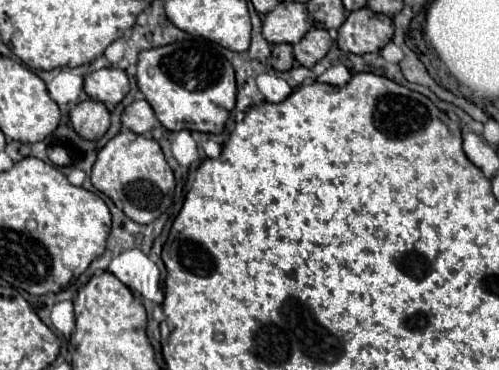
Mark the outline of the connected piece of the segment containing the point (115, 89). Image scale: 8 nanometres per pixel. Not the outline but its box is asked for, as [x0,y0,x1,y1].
[84,67,130,103]

